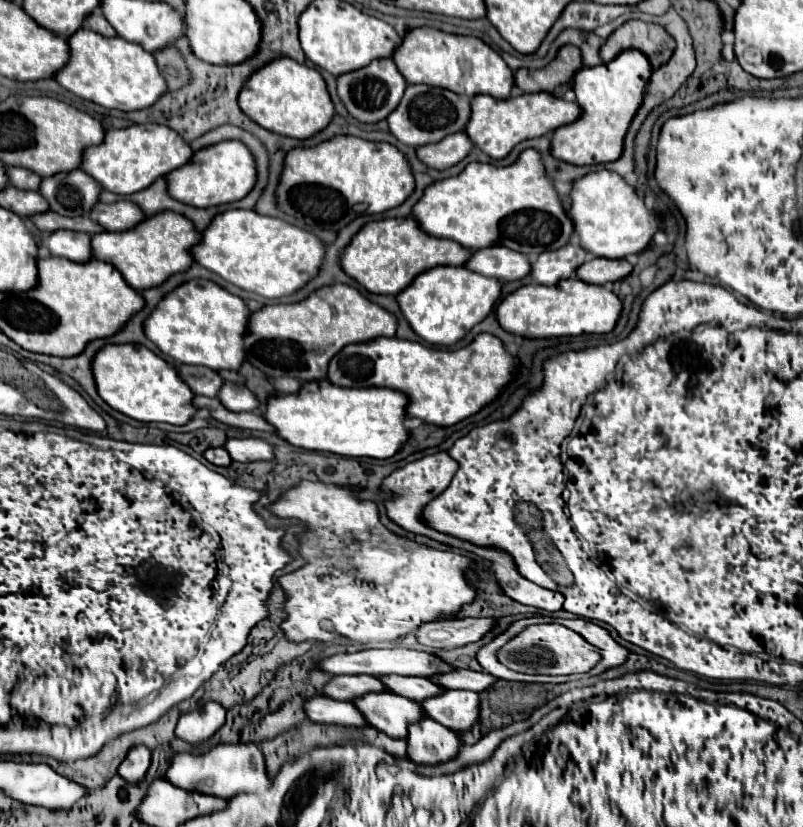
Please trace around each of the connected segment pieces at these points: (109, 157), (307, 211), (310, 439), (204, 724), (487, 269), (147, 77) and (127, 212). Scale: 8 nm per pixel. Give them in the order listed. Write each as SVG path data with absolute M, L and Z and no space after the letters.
M156 123L132 125L128 129L106 131L102 145L88 147L82 161L82 171L92 175L106 191L132 195L150 187L158 177L164 177L170 171L186 165L192 155L194 149L174 129Z
M338 135L330 141L324 141L316 147L302 147L292 149L286 155L286 167L278 185L278 207L288 219L300 227L314 229L314 227L328 227L328 229L342 229L354 217L368 213L384 213L402 205L414 191L414 175L408 159L390 143L374 143L360 137Z
M310 381L298 395L270 397L264 417L276 427L280 437L296 447L342 457L388 459L396 455L410 437L404 425L406 405L408 397L394 389L342 389L330 381Z
M208 701L200 709L180 715L176 725L176 737L186 743L204 743L224 725L226 709L220 703Z
M500 245L474 251L466 267L486 277L496 277L500 281L518 281L530 275L530 259Z
M86 27L70 37L70 61L56 73L56 81L74 95L94 101L108 109L140 111L152 107L166 91L166 79L160 73L152 53L122 37L104 37Z
M118 201L114 205L106 205L106 203L98 203L90 217L100 223L102 227L106 227L108 231L128 231L132 227L136 227L138 223L142 223L146 219L146 213L134 203L134 201Z

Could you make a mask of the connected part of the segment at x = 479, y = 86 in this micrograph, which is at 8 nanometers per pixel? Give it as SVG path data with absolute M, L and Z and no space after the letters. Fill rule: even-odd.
M420 27L412 29L402 45L394 51L394 63L408 83L426 83L434 87L446 87L458 95L492 95L496 99L508 99L514 87L514 73L506 61L482 39L466 35L450 35L438 29ZM468 63L468 69L462 67Z

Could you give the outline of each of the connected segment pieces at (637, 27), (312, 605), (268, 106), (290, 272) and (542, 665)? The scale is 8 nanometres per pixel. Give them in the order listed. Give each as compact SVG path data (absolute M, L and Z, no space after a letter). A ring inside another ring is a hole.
M628 21L620 29L616 29L606 45L600 49L604 63L610 63L616 55L626 49L638 49L648 55L654 69L664 65L674 53L674 39L666 33L664 27L644 21Z
M302 481L298 487L286 491L280 497L280 501L268 507L276 515L302 519L306 521L308 527L299 545L299 554L306 564L302 567L302 571L280 577L280 585L288 595L286 601L288 619L282 621L282 629L286 639L294 643L308 641L308 639L316 639L322 643L396 641L398 637L414 633L422 623L436 621L440 617L460 611L464 603L470 603L476 597L476 591L464 581L462 571L470 563L466 557L408 543L408 539L390 533L388 529L382 527L378 519L378 507L372 501L360 501L356 495L358 495L356 487L338 487L338 485ZM360 531L374 531L374 535L378 535L380 541L386 545L388 553L380 554L380 547L370 548L370 550L368 548L368 551L362 552L360 548L348 544L352 539L359 539ZM393 578L398 579L398 591L378 591L378 585L386 585Z
M290 57L274 59L256 71L242 87L238 103L240 109L260 127L296 139L310 139L314 133L326 129L336 113L324 77L314 67Z
M230 209L214 217L210 227L202 233L202 243L192 249L192 255L196 263L218 273L236 287L268 299L278 299L306 287L322 269L326 253L324 243L310 231L278 217Z
M530 625L514 639L510 639L504 647L498 649L498 661L502 661L512 671L532 673L532 675L586 673L598 663L598 659L600 655L596 647L592 647L578 633L562 625Z

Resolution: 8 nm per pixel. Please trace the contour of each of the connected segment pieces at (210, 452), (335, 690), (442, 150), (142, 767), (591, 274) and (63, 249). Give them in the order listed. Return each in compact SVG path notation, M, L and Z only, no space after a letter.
M216 447L216 449L206 449L204 453L204 459L206 461L210 461L212 465L220 465L220 467L228 467L230 463L232 463L232 459L230 459L230 455L228 455L228 451L224 449L224 447Z
M338 675L332 677L320 691L320 695L336 699L336 701L350 701L354 697L362 697L366 693L384 691L384 685L372 675Z
M462 131L462 133L454 133L446 139L442 139L440 143L432 143L432 145L424 145L418 147L418 157L432 169L448 169L456 163L460 163L470 151L472 151L472 143L470 137Z
M136 745L128 751L126 759L118 767L118 775L128 783L138 783L150 767L150 751L142 745Z
M594 257L592 261L586 261L582 267L578 267L578 277L586 283L614 283L624 279L632 273L632 265L626 259L606 259L606 257Z
M54 231L48 237L40 239L42 245L46 245L54 255L66 257L70 261L90 261L92 259L92 247L90 247L92 235L88 233L74 233L74 231Z

